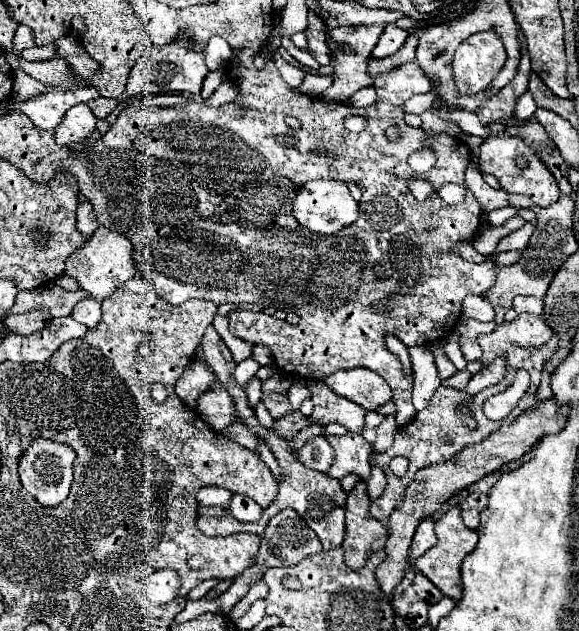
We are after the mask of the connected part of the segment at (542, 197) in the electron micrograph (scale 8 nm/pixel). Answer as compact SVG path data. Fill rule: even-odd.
M500 132L489 135L486 144L482 144L482 154L480 154L480 162L482 162L482 172L490 172L500 180L501 186L504 186L506 192L516 192L516 194L526 194L532 198L532 202L538 206L552 206L554 202L558 202L560 198L560 190L558 184L554 182L554 174L550 174L550 170L540 161L534 148L530 148L522 138ZM516 156L526 156L528 158L528 167L526 170L516 166Z

